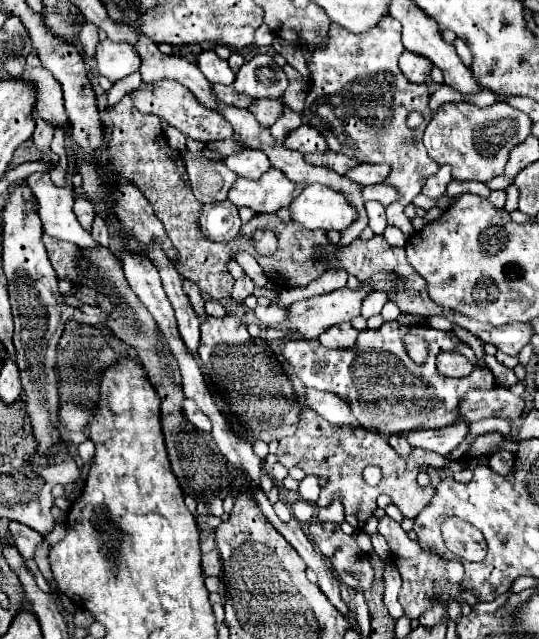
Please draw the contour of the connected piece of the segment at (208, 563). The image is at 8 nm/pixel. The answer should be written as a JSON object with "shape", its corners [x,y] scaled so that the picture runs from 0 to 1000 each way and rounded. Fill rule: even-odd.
{"shape":[[[404,862],[375,865],[375,890],[378,890],[378,900],[408,900],[412,897],[412,881],[408,881]]]}

